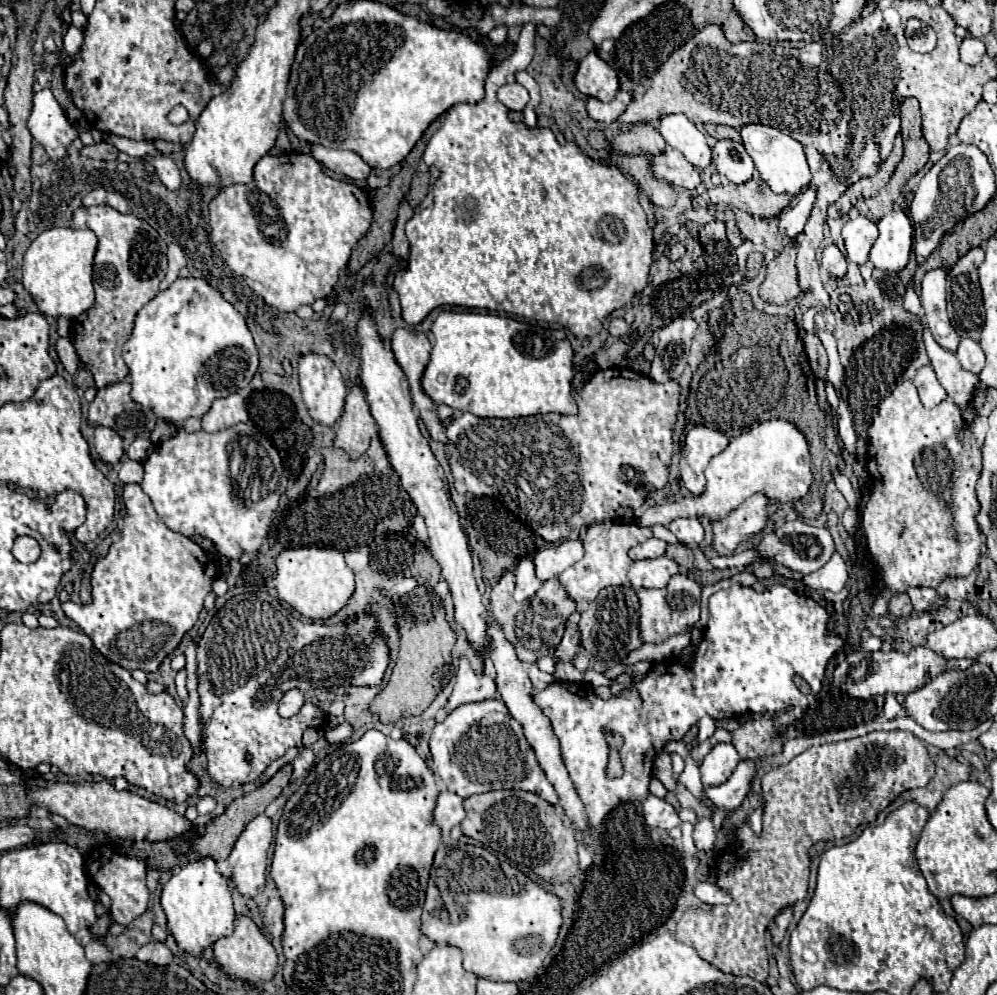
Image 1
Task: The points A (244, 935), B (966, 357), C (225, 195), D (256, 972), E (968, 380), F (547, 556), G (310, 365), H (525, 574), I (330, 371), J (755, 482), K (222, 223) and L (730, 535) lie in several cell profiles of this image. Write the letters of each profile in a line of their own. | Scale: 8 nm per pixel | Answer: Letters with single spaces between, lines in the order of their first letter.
A D
B
C K
E
F
G I
H
J
L

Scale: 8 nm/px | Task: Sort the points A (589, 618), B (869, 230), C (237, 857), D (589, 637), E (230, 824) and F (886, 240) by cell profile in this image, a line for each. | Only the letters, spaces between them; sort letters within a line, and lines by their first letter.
A D
B
C
E
F

